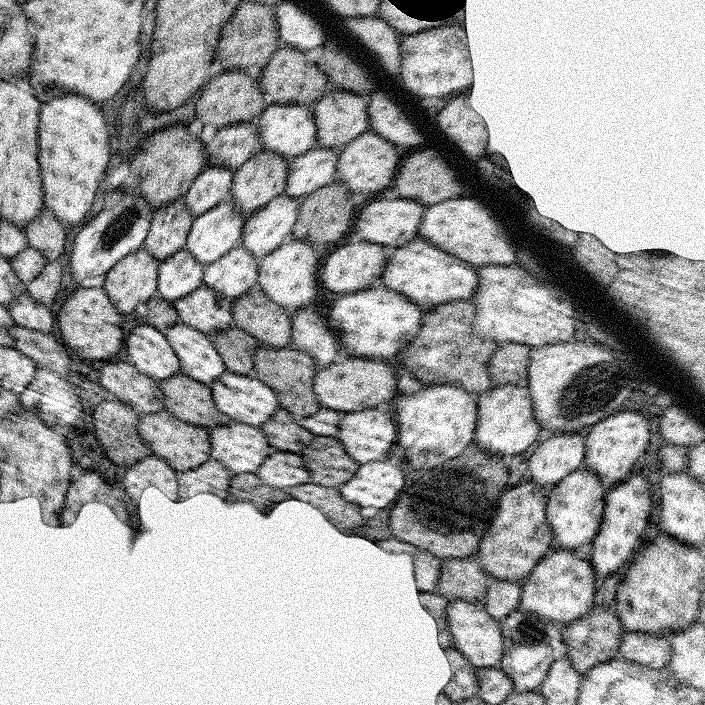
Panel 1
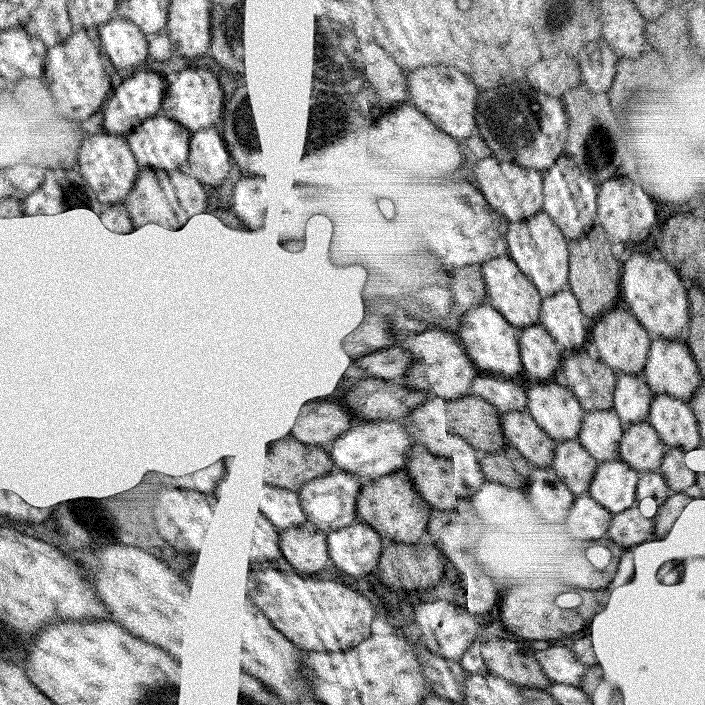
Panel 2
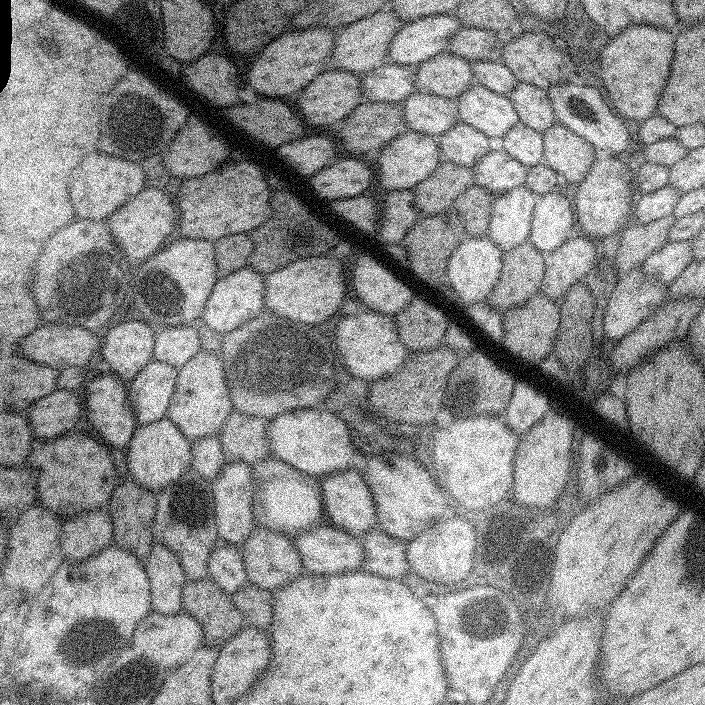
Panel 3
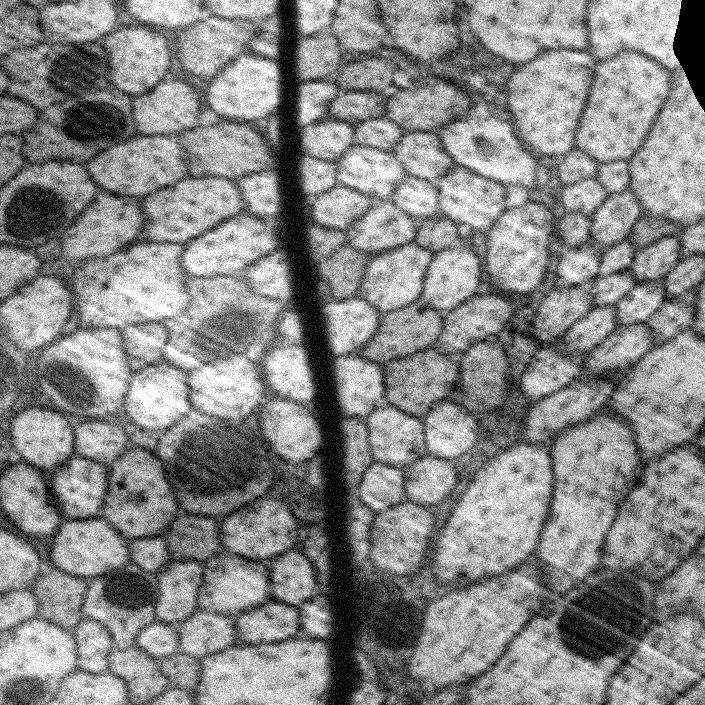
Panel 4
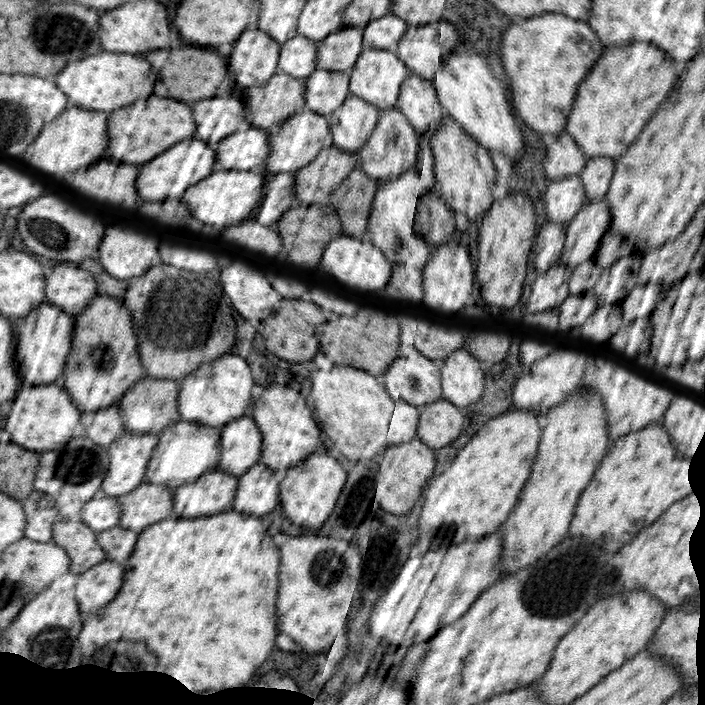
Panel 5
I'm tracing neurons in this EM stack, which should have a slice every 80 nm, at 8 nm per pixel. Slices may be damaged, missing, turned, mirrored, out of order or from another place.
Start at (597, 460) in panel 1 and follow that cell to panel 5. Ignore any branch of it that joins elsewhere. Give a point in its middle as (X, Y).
(18, 283)

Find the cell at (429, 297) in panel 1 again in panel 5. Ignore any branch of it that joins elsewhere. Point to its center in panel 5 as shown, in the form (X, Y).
(175, 172)

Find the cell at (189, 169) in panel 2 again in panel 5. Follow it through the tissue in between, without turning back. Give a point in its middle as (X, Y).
(72, 289)

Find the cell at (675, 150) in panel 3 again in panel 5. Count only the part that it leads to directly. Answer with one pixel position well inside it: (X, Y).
(563, 202)

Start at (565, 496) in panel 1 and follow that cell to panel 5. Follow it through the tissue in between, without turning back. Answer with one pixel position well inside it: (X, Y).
(43, 342)

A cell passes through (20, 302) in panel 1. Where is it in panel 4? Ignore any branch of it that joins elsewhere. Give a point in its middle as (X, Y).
(579, 266)

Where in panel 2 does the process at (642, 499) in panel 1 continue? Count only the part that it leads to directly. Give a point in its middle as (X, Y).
(138, 97)

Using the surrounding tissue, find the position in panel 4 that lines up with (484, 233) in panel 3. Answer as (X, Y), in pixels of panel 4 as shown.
(365, 294)

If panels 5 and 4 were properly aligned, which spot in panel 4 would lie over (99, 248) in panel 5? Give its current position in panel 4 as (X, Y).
(121, 400)

